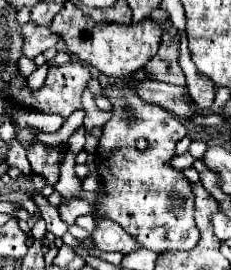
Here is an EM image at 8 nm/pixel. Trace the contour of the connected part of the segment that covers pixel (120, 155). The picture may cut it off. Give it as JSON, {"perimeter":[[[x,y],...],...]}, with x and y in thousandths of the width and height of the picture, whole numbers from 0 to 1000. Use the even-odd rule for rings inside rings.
{"perimeter":[[[593,267],[550,304],[463,311],[437,341],[489,385],[481,444],[446,459],[429,541],[403,570],[437,667],[437,726],[403,770],[403,815],[489,815],[567,867],[619,919],[662,933],[827,926],[861,896],[844,830],[844,733],[827,733],[827,674],[740,615],[758,533],[810,496],[801,459],[723,400],[610,370],[584,311],[636,296]],[[593,511],[636,519],[628,556],[593,556]]]}

